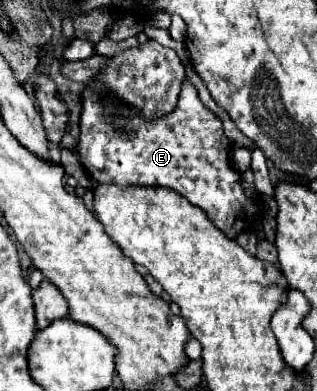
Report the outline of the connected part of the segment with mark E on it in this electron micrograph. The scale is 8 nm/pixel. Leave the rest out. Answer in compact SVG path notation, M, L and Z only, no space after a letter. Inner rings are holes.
M184 80L176 110L156 118L156 122L148 122L140 110L120 102L110 90L96 92L86 86L76 150L90 180L116 186L168 186L200 206L230 238L236 238L250 224L250 202L242 192L240 174L230 162L232 144L222 130L222 122L202 104L190 80ZM118 124L134 126L124 128Z

